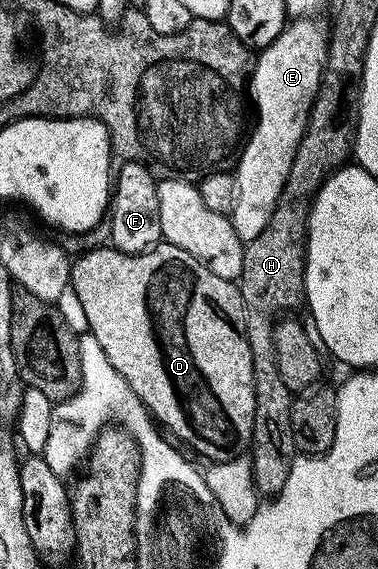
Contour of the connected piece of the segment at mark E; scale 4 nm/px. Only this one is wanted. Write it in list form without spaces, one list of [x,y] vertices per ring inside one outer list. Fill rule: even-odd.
[[[315,19],[292,20],[272,45],[261,50],[251,71],[249,97],[252,102],[255,100],[259,118],[251,138],[249,133],[238,154],[239,166],[233,169],[237,199],[229,215],[244,243],[257,239],[265,231],[265,223],[269,223],[269,215],[273,215],[273,207],[277,207],[277,199],[281,199],[281,191],[289,179],[297,147],[319,93],[323,67],[327,64],[329,33],[326,28],[323,30],[321,22],[311,20]]]

